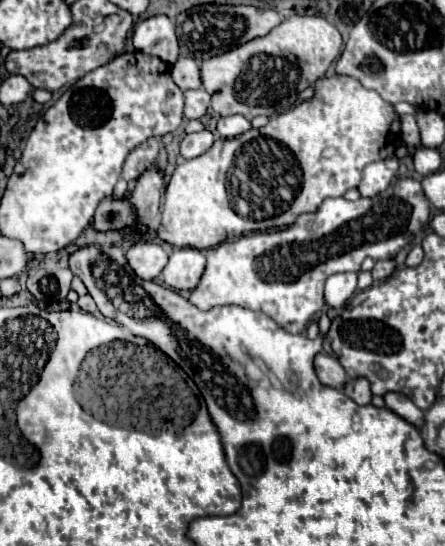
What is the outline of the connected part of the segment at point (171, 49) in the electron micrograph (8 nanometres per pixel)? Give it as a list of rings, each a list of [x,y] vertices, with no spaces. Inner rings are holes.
[[[152,16],[136,24],[134,46],[144,54],[154,54],[172,64],[178,58],[178,38],[168,16]]]

